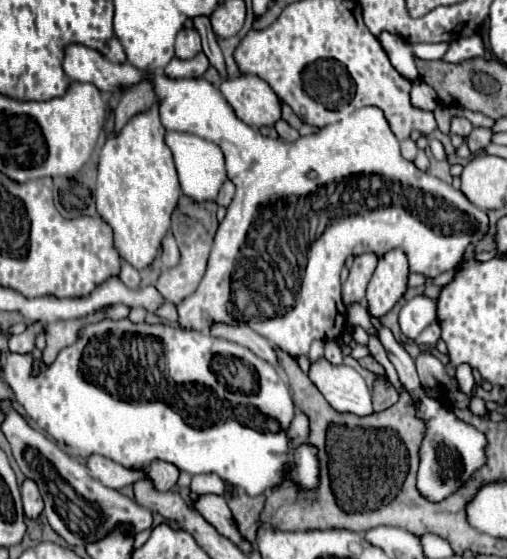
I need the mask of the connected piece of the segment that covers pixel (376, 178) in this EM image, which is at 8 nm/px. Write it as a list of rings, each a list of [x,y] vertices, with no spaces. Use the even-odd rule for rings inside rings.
[[[69,44],[65,48],[63,70],[71,80],[91,82],[101,92],[113,92],[119,86],[127,88],[139,82],[139,78],[151,78],[155,82],[163,126],[167,130],[189,132],[211,140],[225,154],[227,176],[237,186],[237,192],[215,234],[209,266],[199,288],[177,306],[183,328],[207,332],[213,322],[247,324],[291,356],[309,354],[313,340],[337,340],[347,326],[347,310],[341,302],[340,273],[349,254],[375,252],[377,256],[383,256],[393,248],[403,248],[409,258],[410,273],[435,278],[441,272],[453,270],[459,264],[463,250],[469,244],[477,244],[487,230],[485,210],[473,206],[461,190],[417,170],[413,162],[401,156],[399,140],[391,132],[383,112],[377,108],[363,108],[343,122],[325,126],[295,142],[285,142],[281,138],[261,136],[259,130],[241,122],[223,94],[203,78],[171,80],[165,74],[145,74],[131,64],[111,64],[101,52],[83,44]],[[311,168],[319,174],[317,180],[305,176]],[[303,244],[309,246],[305,274]]]

